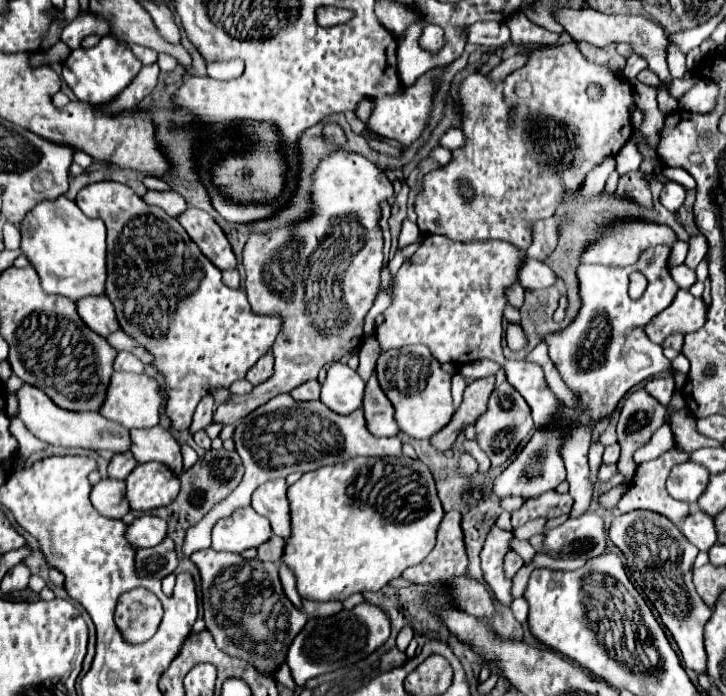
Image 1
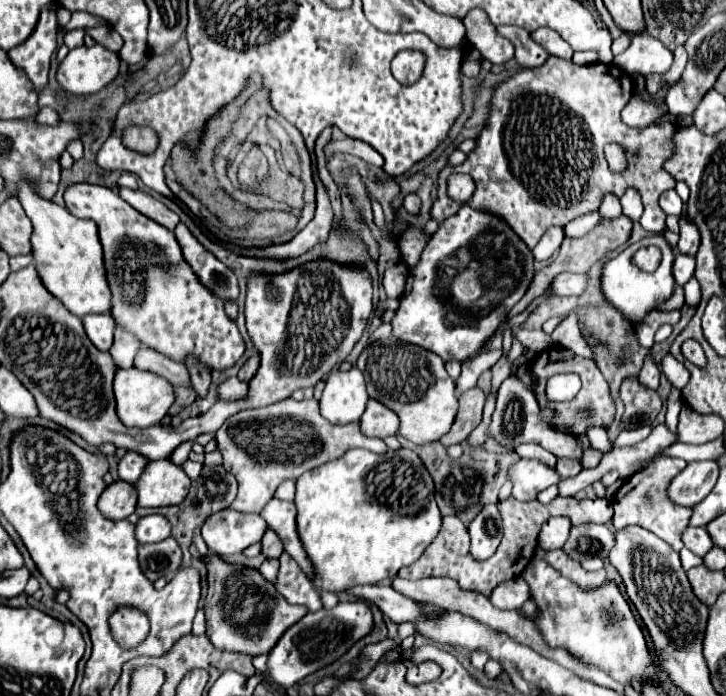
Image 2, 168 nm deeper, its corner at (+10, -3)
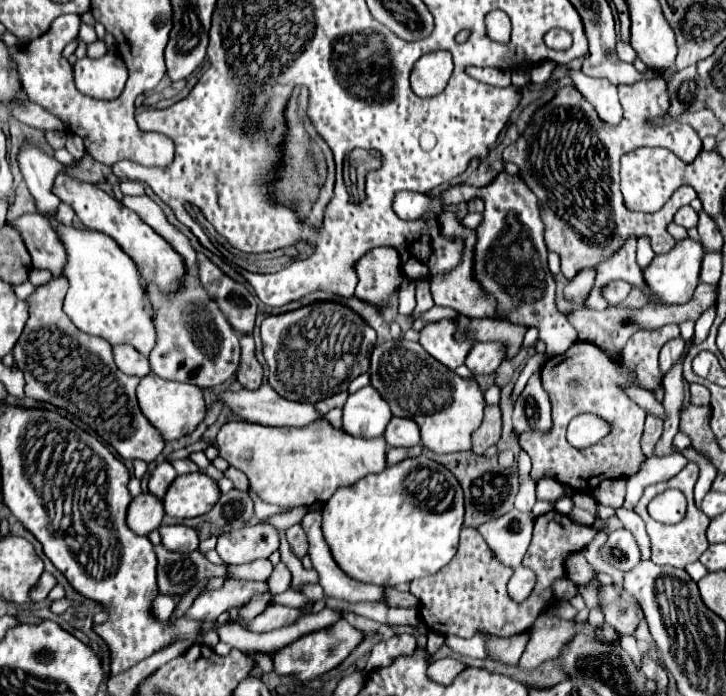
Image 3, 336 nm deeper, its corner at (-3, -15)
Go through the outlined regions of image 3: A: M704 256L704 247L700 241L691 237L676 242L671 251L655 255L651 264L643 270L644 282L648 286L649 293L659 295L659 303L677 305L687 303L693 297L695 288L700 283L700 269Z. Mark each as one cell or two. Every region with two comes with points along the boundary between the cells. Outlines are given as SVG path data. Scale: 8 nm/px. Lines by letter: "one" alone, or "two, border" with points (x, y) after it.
A: one

